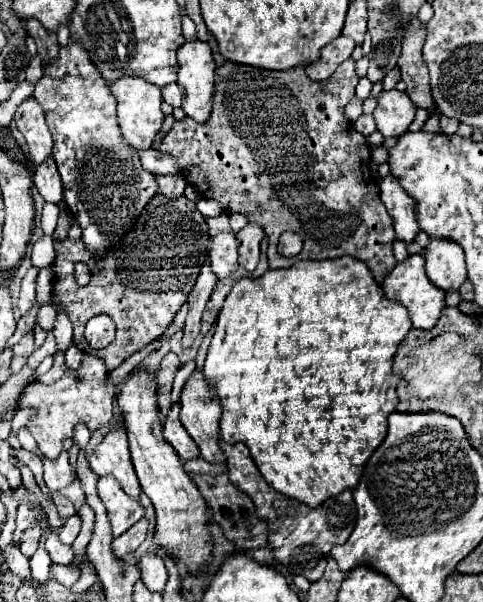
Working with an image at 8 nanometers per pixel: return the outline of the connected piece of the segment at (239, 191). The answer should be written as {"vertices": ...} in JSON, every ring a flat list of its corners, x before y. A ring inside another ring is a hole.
{"vertices":[[349,58,339,64,331,78,313,82,305,74,303,66,295,66,291,70,263,70,227,60,215,70,211,118,203,124,191,120,189,116,175,120,173,128,163,136,159,150,169,154,179,164,179,174,203,198,211,198,219,202,225,212,243,214,249,222,257,222,261,228,265,228,265,236,269,240,269,268,293,266,297,260,307,258,325,260,349,254,357,260,363,260,375,280,381,284,395,266,395,256,391,250,395,230,391,216,379,200,379,188,371,178,371,160,367,160,371,158,371,150,367,156,369,144,363,134,355,132,352,123,345,120,343,114,343,108,355,96,355,84,359,80,353,68,355,62],[289,230,305,238,303,250,293,258,277,254,277,240]]}

